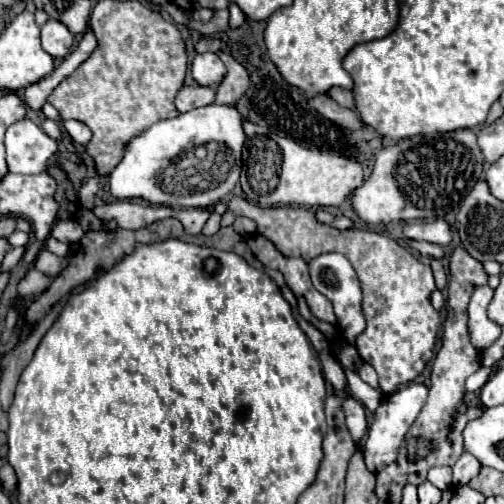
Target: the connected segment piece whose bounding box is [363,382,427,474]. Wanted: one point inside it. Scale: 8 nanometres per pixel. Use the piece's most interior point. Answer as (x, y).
(397, 411)

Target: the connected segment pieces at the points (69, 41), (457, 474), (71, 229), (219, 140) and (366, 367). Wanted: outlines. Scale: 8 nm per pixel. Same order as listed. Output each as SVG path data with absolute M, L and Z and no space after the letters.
M47 20L41 26L41 44L53 58L65 58L73 46L73 34L59 20Z
M463 452L453 466L453 484L469 484L469 480L473 476L477 476L479 470L481 470L481 464L477 464L477 460L473 460L473 456Z
M59 220L55 226L53 226L53 232L51 232L51 236L53 238L57 238L57 240L61 240L61 242L67 242L67 244L75 244L77 240L81 240L81 236L83 236L85 232L81 230L81 226L77 224L77 222L73 222L73 220Z
M209 104L195 108L191 112L179 114L169 120L161 120L145 130L141 136L129 142L125 148L125 156L121 164L109 174L109 190L113 198L127 200L127 198L143 198L151 204L165 204L173 208L209 208L223 196L231 194L239 183L243 162L241 152L245 144L245 130L243 130L243 116L237 106L219 106Z
M361 364L361 368L359 368L359 376L361 376L361 380L367 382L371 388L379 390L379 384L377 384L377 372L373 370L371 364Z

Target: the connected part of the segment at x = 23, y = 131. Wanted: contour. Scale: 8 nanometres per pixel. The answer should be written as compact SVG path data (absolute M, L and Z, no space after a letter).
M31 120L11 124L5 132L7 166L13 174L41 174L57 152L57 142Z

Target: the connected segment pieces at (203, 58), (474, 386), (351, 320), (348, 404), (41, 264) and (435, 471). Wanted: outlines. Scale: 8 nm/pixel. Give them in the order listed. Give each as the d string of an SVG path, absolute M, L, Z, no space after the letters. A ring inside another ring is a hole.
M197 54L191 64L191 76L199 86L217 88L225 76L225 64L217 54Z
M479 368L473 376L469 376L469 380L467 380L467 390L469 390L469 392L481 390L483 384L489 380L489 376L491 376L491 368Z
M319 254L309 262L309 274L313 286L331 300L335 316L337 316L337 326L343 330L343 340L347 344L355 344L355 338L365 330L365 316L361 312L361 286L357 280L357 274L353 272L353 266L349 260L341 254Z
M345 398L343 402L345 408L345 416L347 416L347 428L351 432L351 436L361 442L361 438L367 432L367 420L365 420L365 410L359 402L355 402L353 398Z
M41 250L39 256L37 256L37 260L35 260L35 268L39 268L41 272L45 272L49 276L61 274L67 266L69 266L67 258L59 258L59 256L51 254L49 250Z
M437 466L437 468L431 468L427 480L429 480L431 484L435 484L437 488L441 488L441 490L451 488L451 468L449 468L449 466Z

